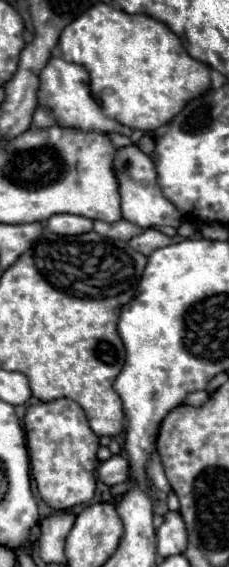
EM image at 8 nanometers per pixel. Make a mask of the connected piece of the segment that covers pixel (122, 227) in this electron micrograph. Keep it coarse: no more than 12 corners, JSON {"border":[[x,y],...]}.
{"border":[[97,220],[93,230],[101,236],[131,240],[143,228],[129,220],[113,224]]}

